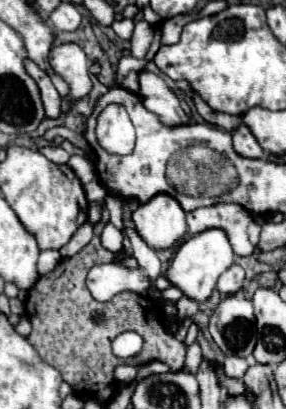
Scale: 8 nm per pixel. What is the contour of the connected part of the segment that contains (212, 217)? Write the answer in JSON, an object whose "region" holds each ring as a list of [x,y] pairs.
{"region":[[[219,202],[187,212],[187,226],[191,234],[199,234],[207,228],[221,228],[227,232],[229,242],[233,244],[233,252],[237,256],[247,256],[255,250],[255,246],[247,240],[249,222],[251,214],[233,202]]]}

